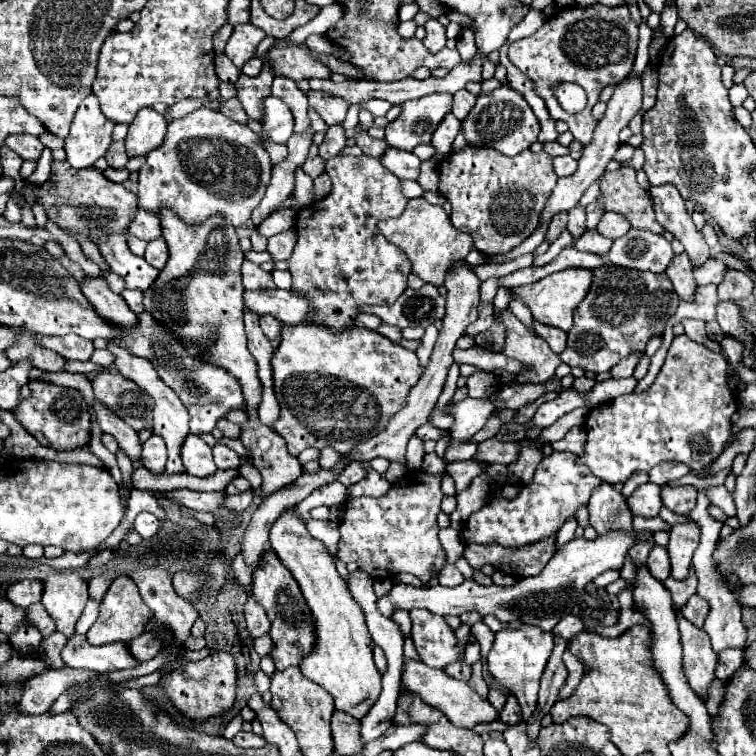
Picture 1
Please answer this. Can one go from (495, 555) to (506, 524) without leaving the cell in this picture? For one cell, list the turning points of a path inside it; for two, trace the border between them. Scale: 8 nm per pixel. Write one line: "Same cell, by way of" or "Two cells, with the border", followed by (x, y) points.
Two cells, with the border (466, 545), (472, 543), (478, 545), (496, 544), (505, 548), (517, 549), (533, 545), (535, 542), (540, 542), (556, 534)

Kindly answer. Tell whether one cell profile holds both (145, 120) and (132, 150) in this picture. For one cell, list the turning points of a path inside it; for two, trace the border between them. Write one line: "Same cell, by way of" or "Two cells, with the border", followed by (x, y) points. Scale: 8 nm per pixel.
Same cell, by way of (141, 136)

